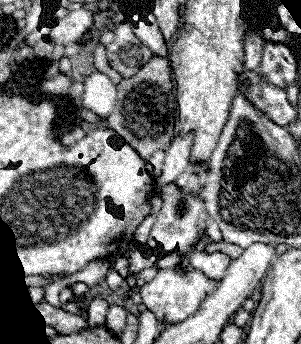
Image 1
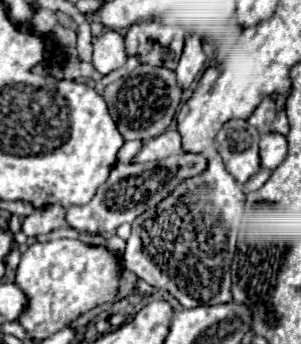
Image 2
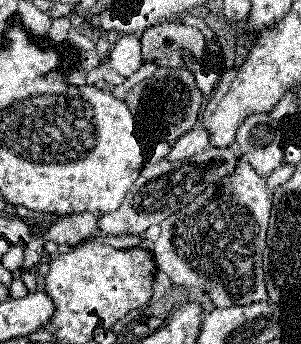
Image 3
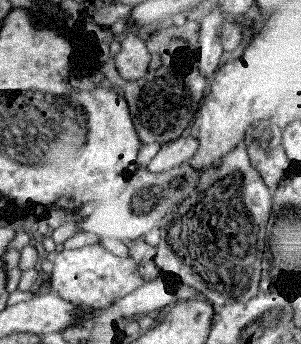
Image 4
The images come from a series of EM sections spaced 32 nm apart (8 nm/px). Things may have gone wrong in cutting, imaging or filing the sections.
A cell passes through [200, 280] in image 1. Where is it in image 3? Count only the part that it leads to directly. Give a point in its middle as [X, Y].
[93, 288]

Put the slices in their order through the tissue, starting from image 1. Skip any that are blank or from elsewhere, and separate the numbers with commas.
1, 4, 2, 3

